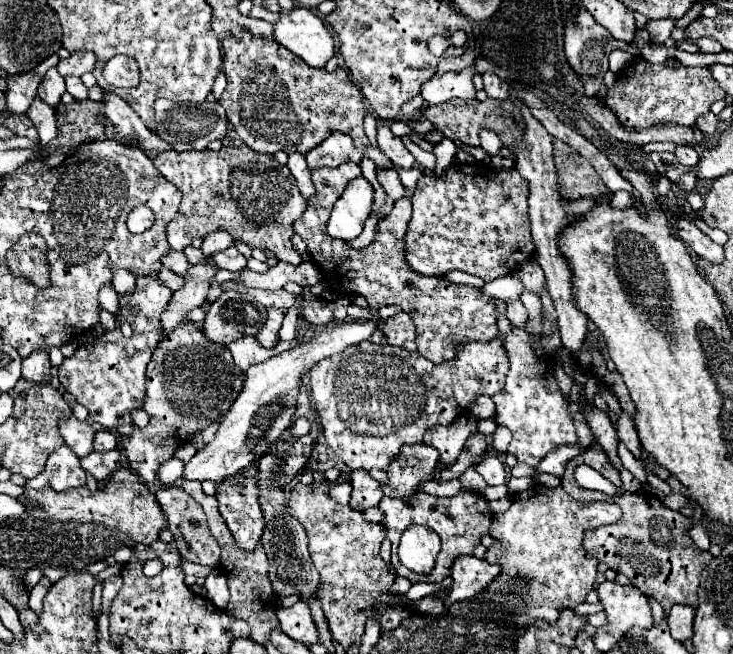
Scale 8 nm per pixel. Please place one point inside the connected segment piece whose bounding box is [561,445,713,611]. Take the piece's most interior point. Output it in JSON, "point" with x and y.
{"point":[651,544]}

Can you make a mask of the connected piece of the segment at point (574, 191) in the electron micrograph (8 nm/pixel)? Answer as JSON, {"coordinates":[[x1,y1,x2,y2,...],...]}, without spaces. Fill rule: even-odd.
{"coordinates":[[553,139,553,153,563,199,599,197,607,189,599,175,593,171,593,165,573,147,567,147,567,143]]}

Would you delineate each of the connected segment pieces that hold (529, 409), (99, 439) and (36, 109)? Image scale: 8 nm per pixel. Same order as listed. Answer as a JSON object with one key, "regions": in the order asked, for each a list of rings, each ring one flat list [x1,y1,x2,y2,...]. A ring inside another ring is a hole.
{"regions":[[[545,311,541,313,543,331,531,333,527,325,513,327,511,333,501,337,501,343,507,351,509,371,505,379,505,387,501,393,491,397,495,401,495,423,507,427,513,433,513,441,509,443,509,453,517,457,517,461,537,467,541,459,559,445,571,445,577,441,573,419,569,415,569,403,563,399,557,381,553,377,553,361,543,347,543,337,555,331,555,323,547,319]],[[99,431,95,433,95,443,93,443,93,449,95,451,111,451,117,447,117,437,109,431]],[[39,97,33,99,27,117,33,121,35,129,39,131,41,137,41,145,43,143,51,143,53,137,57,137,57,127,55,127,55,109,47,103,43,103]]]}

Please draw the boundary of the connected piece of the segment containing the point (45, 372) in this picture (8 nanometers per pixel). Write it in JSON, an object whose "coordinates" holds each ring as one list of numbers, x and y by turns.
{"coordinates":[[33,351,23,359,23,377,31,383,49,383,51,361,47,351]]}

